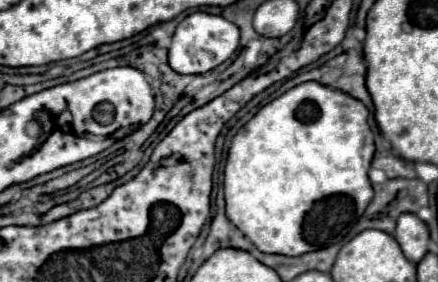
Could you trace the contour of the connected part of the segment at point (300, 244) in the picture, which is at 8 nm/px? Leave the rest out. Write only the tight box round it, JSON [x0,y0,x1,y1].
[224,82,374,256]

